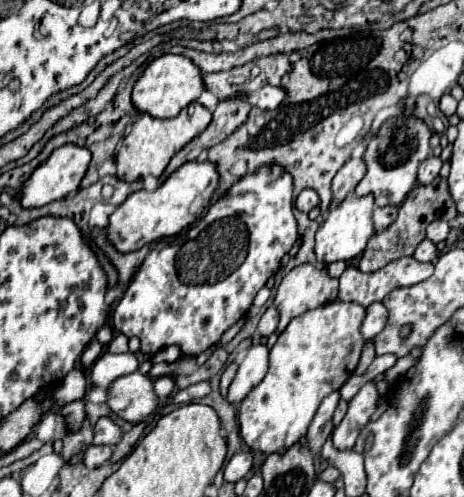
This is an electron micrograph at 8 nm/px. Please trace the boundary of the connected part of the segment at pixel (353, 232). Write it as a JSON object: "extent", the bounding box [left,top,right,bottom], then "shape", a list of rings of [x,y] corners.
{"extent":[316,196,374,264],"shape":[[[372,196],[346,198],[342,204],[332,208],[328,218],[318,228],[318,234],[316,234],[316,258],[318,258],[318,262],[332,264],[338,260],[346,262],[346,260],[360,256],[366,248],[366,242],[374,236],[372,212],[374,212],[374,198]]]}

